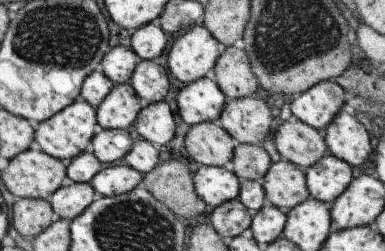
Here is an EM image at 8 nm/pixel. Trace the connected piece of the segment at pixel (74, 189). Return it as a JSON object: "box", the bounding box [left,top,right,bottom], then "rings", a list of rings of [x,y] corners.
{"box":[49,182,99,220],"rings":[[[65,182],[53,195],[49,203],[57,218],[73,220],[99,197],[90,182]]]}

